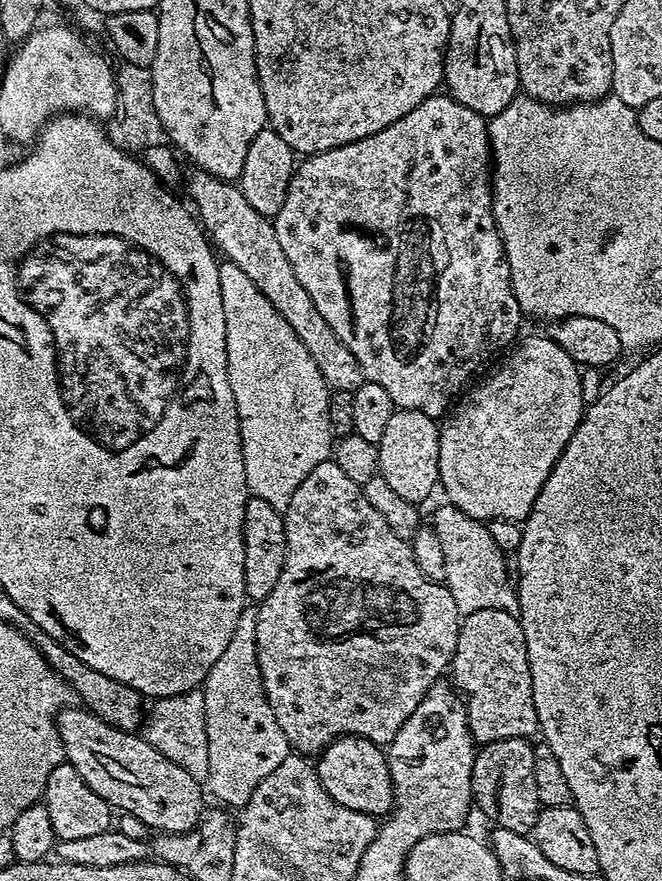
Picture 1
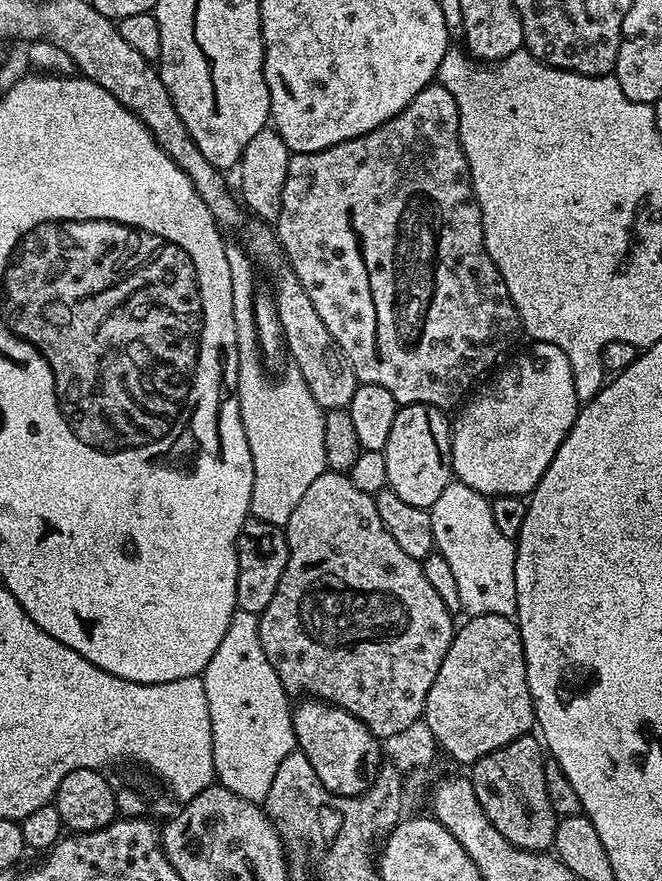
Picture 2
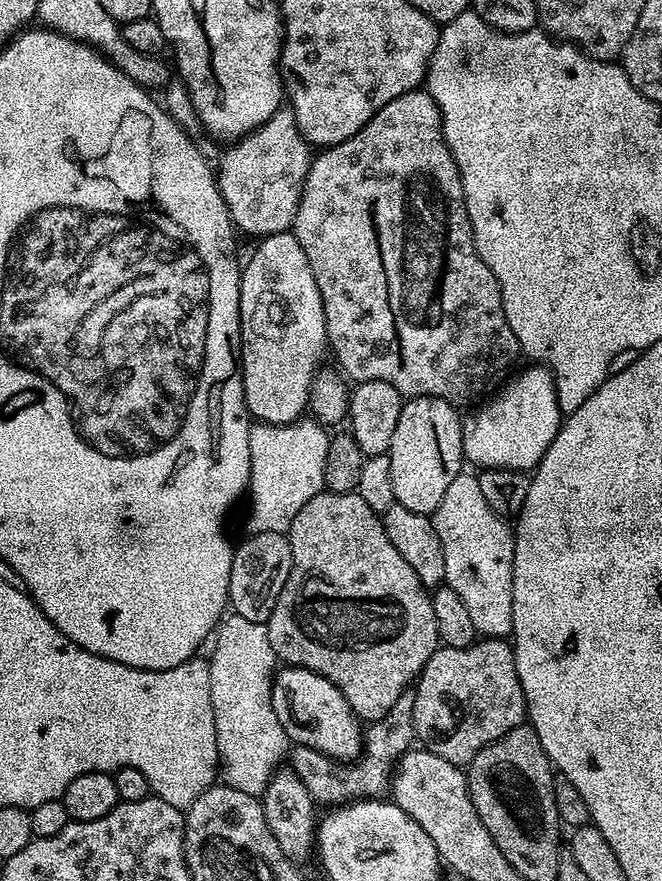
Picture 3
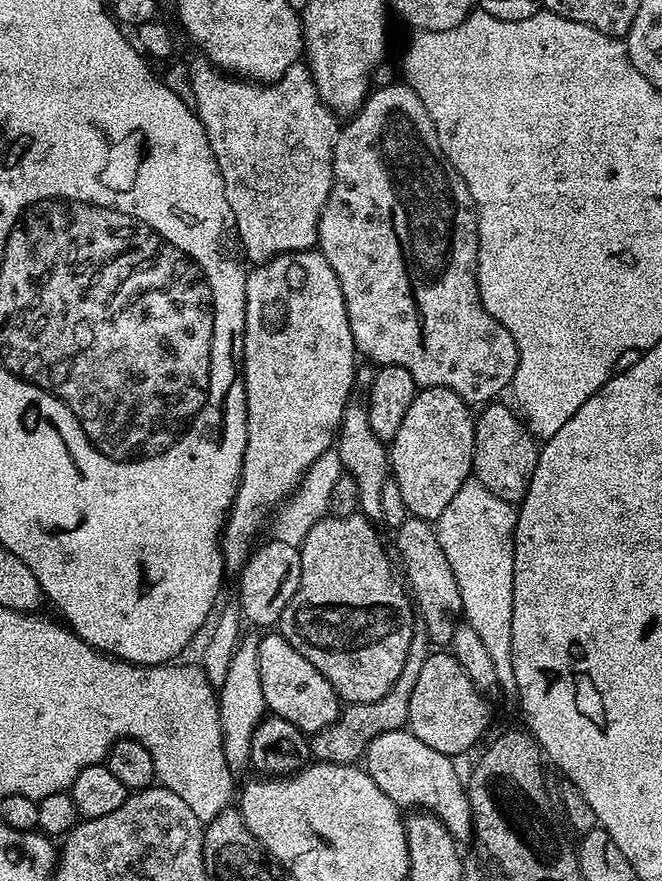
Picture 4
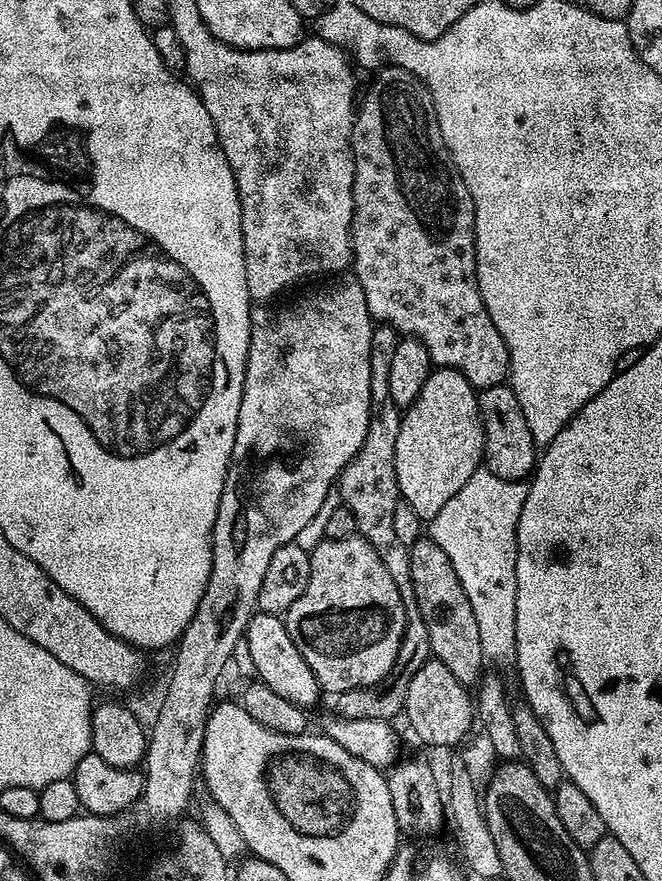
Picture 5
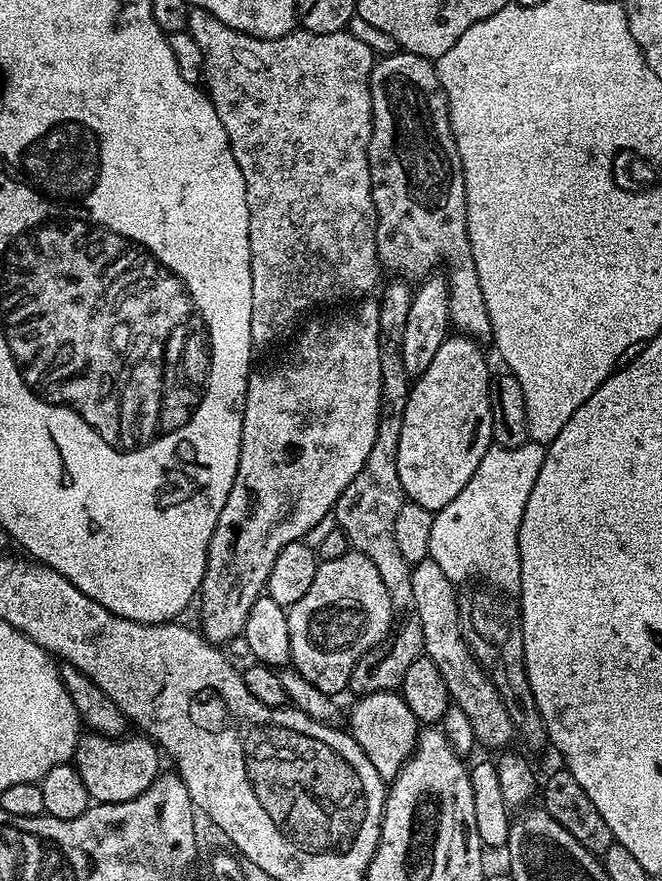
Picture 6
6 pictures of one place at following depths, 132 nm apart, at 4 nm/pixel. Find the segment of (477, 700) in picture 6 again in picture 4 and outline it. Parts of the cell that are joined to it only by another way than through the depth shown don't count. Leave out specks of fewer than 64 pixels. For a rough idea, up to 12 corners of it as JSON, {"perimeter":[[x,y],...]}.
{"perimeter":[[435,527],[395,528],[399,567],[433,645],[451,645],[464,607]]}

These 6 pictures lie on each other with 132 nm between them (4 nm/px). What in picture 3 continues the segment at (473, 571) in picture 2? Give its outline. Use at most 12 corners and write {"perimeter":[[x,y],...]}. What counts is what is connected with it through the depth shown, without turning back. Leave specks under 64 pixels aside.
{"perimeter":[[460,471],[431,515],[444,584],[508,638],[514,532]]}

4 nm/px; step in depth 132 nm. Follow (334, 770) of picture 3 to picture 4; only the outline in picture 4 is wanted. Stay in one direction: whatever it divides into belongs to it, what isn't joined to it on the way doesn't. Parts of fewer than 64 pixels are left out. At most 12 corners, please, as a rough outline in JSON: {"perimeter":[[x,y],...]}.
{"perimeter":[[417,623],[406,666],[378,702],[348,704],[311,737],[325,764],[356,764],[404,728],[430,641]]}

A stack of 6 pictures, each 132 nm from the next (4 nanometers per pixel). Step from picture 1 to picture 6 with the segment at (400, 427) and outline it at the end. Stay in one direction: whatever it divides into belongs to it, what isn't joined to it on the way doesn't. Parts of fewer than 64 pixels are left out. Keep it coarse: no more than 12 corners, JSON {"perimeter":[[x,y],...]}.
{"perimeter":[[449,335],[411,381],[398,478],[441,512],[493,447],[483,347]]}

